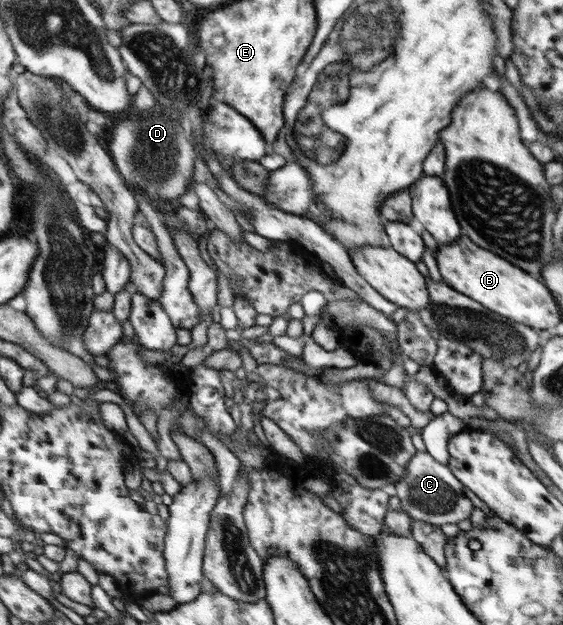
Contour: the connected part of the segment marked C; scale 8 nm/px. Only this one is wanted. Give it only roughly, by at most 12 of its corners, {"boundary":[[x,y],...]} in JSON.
{"boundary":[[415,451],[393,487],[413,521],[458,525],[474,508],[449,466]]}

